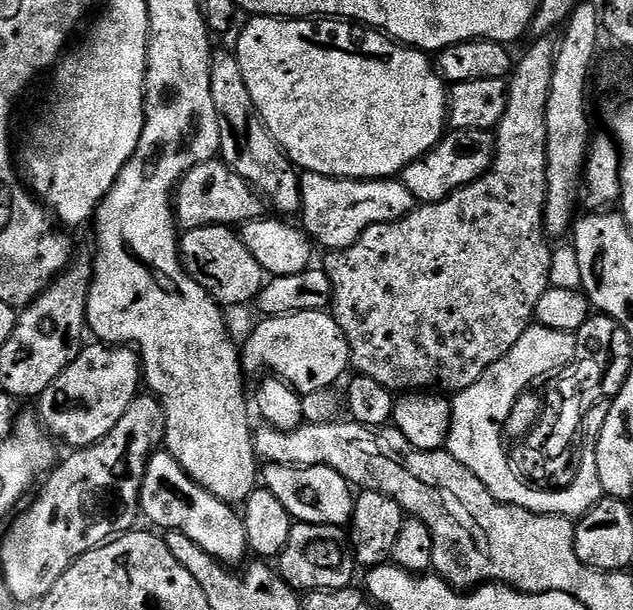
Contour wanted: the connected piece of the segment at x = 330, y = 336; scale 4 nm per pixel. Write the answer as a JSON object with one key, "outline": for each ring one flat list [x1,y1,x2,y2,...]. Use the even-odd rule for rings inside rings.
{"outline":[[312,310,260,320,239,350,246,375,268,372,274,378,282,378,300,395,328,390,346,377,345,370,350,369,349,345,332,313]]}

